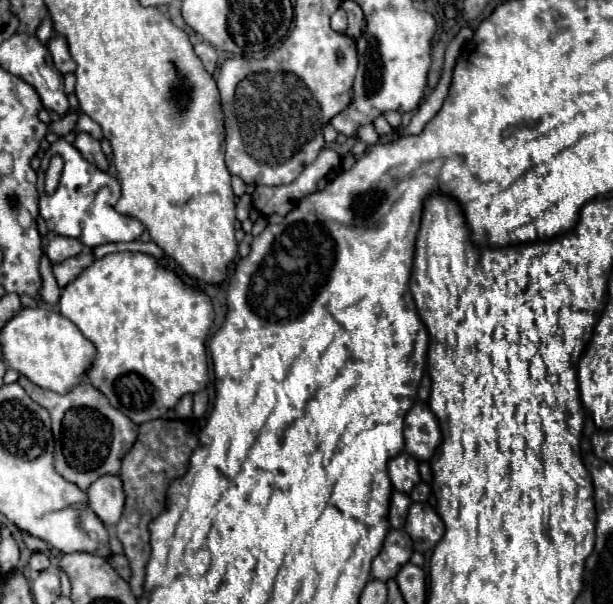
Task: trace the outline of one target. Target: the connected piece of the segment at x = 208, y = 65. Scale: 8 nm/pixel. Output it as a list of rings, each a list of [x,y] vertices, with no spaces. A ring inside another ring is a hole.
[[[198,42],[198,44],[194,46],[194,52],[196,52],[196,56],[202,60],[204,68],[212,74],[212,72],[216,70],[216,60],[218,60],[218,52],[216,52],[216,48],[210,46],[208,42]]]

